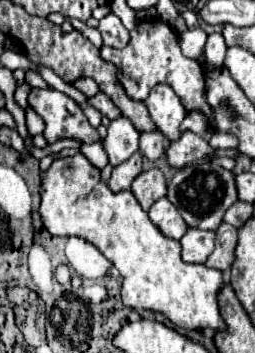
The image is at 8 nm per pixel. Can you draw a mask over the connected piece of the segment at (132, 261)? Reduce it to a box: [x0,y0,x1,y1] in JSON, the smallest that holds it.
[39,153,223,329]

